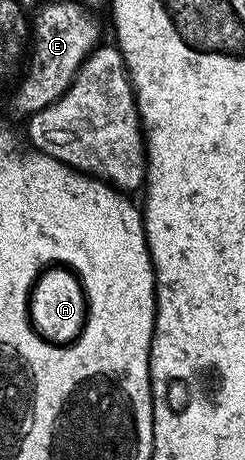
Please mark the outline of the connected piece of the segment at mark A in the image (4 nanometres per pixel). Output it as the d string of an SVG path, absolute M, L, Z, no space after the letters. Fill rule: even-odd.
M65 257L41 261L41 265L33 269L29 285L25 285L25 325L29 325L29 333L33 333L33 338L41 341L41 345L65 353L65 349L77 349L77 345L85 341L89 321L93 321L93 293L89 293L85 273L81 273L73 261L65 261Z

